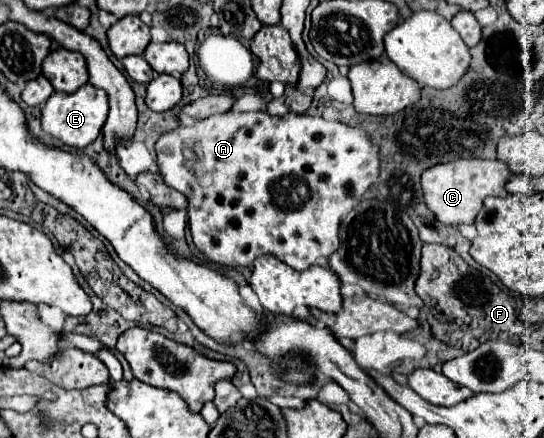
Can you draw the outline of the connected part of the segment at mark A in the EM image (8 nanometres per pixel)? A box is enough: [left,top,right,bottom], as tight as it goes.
[156,108,380,272]

